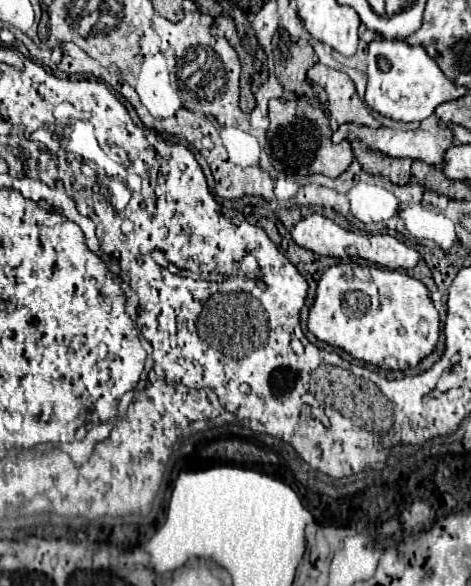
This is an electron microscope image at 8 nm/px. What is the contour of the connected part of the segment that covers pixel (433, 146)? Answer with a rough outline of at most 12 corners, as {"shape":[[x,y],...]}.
{"shape":[[342,124],[334,142],[354,138],[394,158],[442,166],[452,128],[394,130]]}

